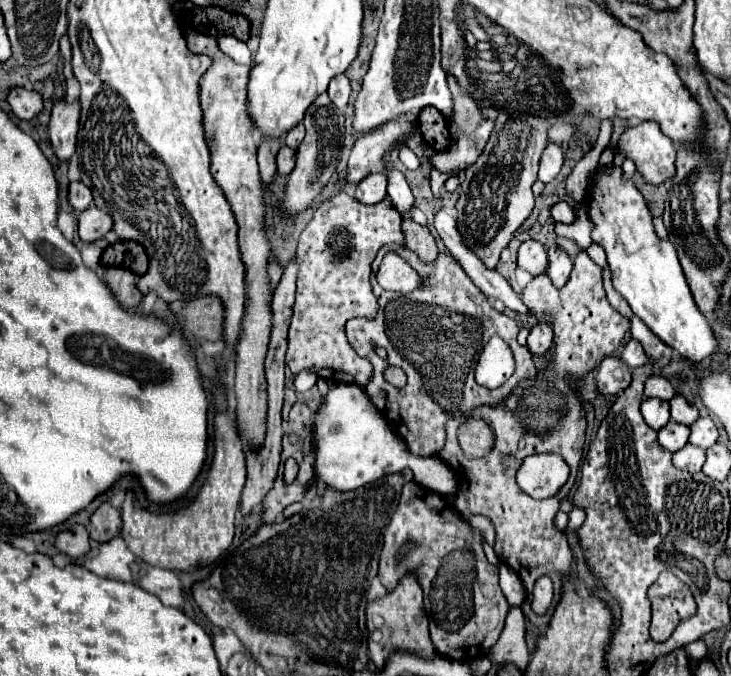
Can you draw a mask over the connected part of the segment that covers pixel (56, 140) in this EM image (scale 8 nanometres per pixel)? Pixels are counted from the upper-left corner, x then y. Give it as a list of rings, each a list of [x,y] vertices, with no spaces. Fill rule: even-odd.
[[[57,101],[51,111],[49,141],[55,157],[61,163],[69,161],[69,157],[75,153],[77,129],[79,129],[79,103]]]

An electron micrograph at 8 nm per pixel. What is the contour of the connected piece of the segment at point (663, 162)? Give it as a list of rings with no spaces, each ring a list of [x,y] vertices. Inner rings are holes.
[[[643,121],[629,127],[619,141],[629,159],[635,161],[637,171],[647,183],[659,185],[675,175],[677,149],[673,141],[661,133],[659,123]]]

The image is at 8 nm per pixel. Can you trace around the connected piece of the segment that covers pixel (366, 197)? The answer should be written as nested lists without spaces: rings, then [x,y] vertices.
[[[383,173],[367,175],[355,189],[355,199],[365,205],[379,203],[385,195],[387,195],[387,177]]]

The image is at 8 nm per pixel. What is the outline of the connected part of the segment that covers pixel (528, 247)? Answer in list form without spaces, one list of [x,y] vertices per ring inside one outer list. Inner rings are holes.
[[[529,239],[519,247],[519,261],[517,261],[523,269],[527,269],[531,275],[539,275],[545,273],[547,269],[547,251],[543,247],[543,243]]]

